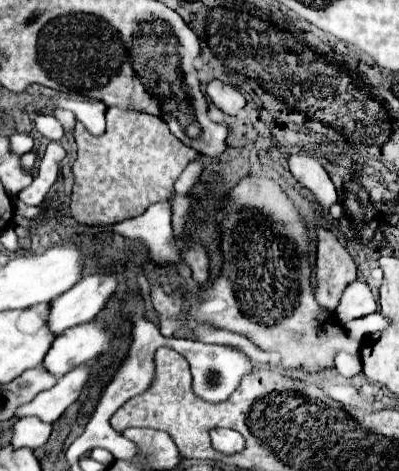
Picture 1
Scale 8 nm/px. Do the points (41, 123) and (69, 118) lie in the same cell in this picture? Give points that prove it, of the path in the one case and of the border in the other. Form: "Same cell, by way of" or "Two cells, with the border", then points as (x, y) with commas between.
Two cells, with the border (50, 112), (63, 124), (66, 135)

